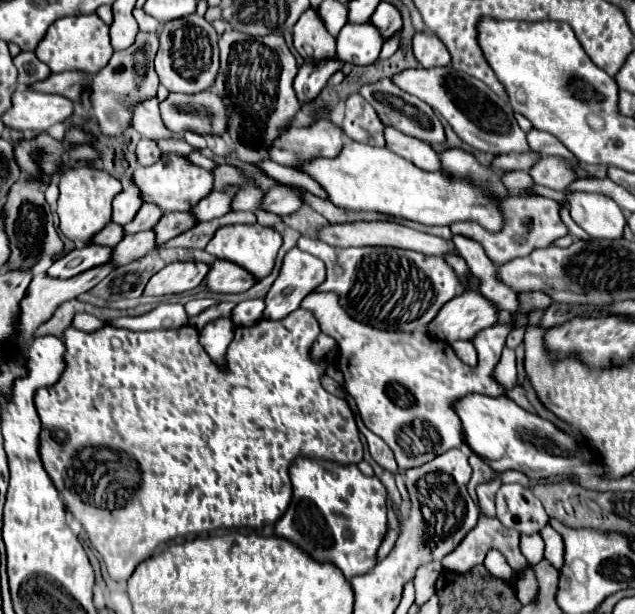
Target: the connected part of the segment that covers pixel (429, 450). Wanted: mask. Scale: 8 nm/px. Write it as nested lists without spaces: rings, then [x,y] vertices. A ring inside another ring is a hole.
[[[333,292],[309,294],[303,300],[303,308],[315,314],[321,328],[327,328],[327,336],[335,338],[339,346],[339,370],[345,376],[347,392],[355,398],[363,424],[393,450],[399,470],[421,466],[465,442],[461,420],[453,410],[459,398],[473,392],[493,398],[505,394],[493,378],[493,368],[501,358],[501,346],[491,348],[483,344],[479,364],[471,368],[457,358],[449,344],[429,338],[421,330],[411,334],[379,332],[373,326],[353,320]]]

